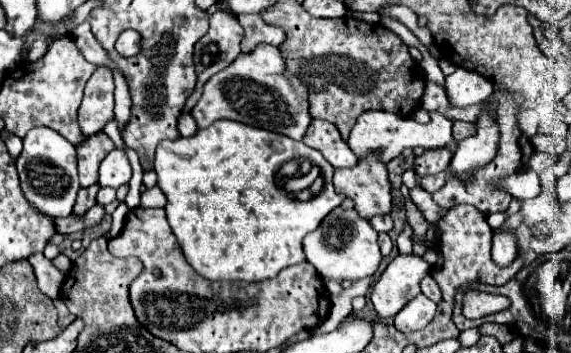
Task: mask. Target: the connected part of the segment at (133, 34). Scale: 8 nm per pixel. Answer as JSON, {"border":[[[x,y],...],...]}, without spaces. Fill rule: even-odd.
{"border":[[[135,30],[123,31],[117,40],[122,40],[122,47],[117,46],[118,52],[130,52],[130,57],[139,53],[139,43],[141,43],[141,36]]]}

